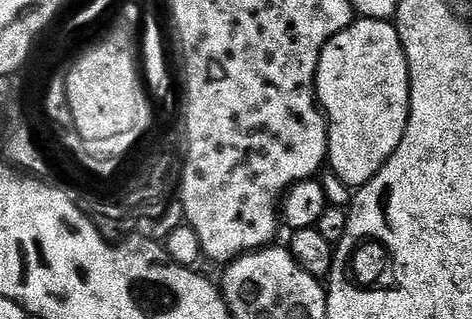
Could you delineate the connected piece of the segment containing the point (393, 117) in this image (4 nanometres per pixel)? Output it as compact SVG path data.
M356 18L323 46L315 98L327 124L327 163L348 189L364 187L393 157L409 121L409 65L394 22Z

